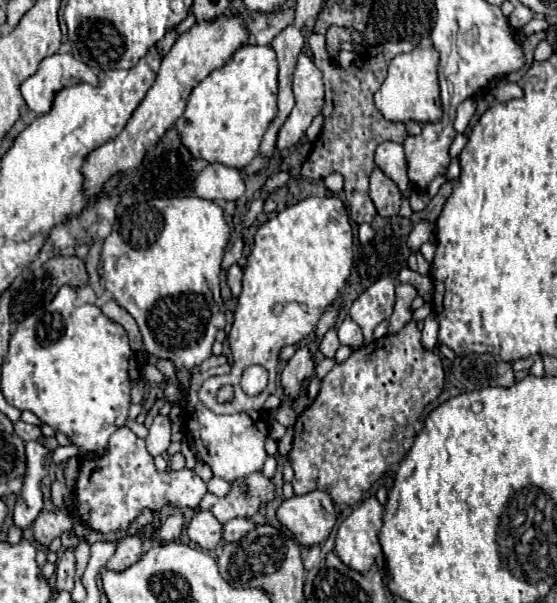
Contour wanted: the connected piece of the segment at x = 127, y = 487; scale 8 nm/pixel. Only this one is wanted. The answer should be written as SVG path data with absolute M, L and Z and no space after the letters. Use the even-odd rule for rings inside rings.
M120 427L108 439L108 451L104 455L80 459L78 481L74 487L76 505L70 509L70 515L98 533L110 533L128 529L144 509L160 511L166 505L196 509L204 495L206 483L192 469L184 467L180 471L160 473L154 467L152 455L144 447L144 439L134 435L128 427Z

